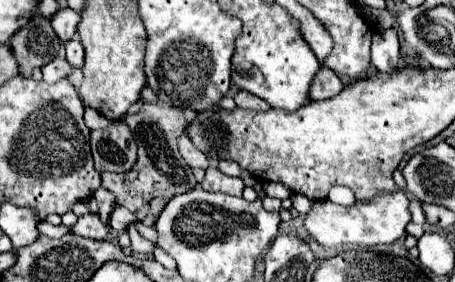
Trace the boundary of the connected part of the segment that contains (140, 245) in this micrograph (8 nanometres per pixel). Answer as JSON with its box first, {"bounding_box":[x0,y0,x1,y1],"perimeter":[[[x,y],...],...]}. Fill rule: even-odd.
{"bounding_box":[132,230,154,254],"perimeter":[[[134,230],[132,250],[134,250],[134,252],[142,252],[142,254],[152,254],[152,252],[154,252],[154,244],[152,244],[150,240],[144,240],[144,238]]]}

